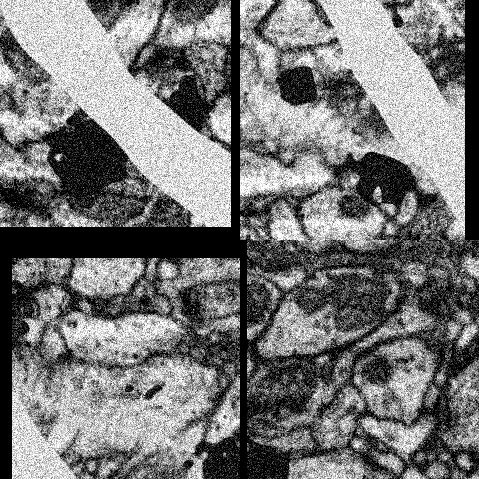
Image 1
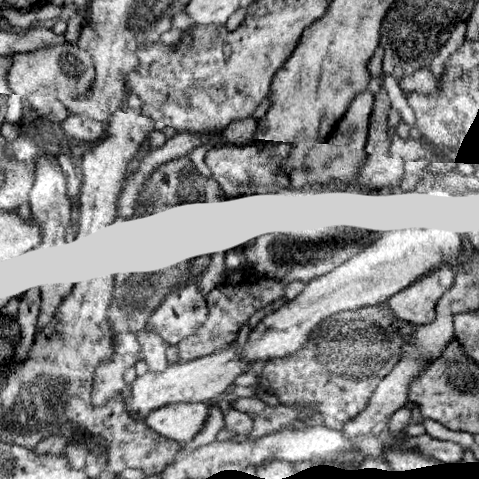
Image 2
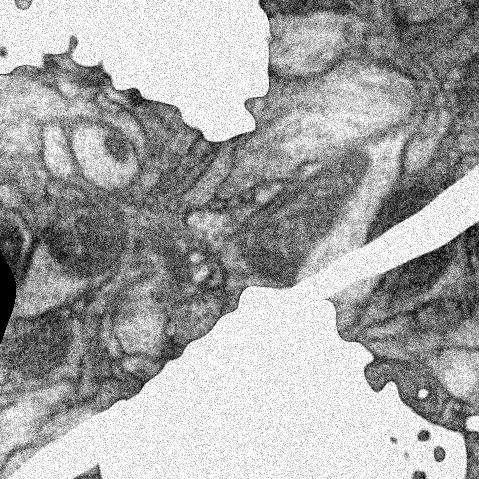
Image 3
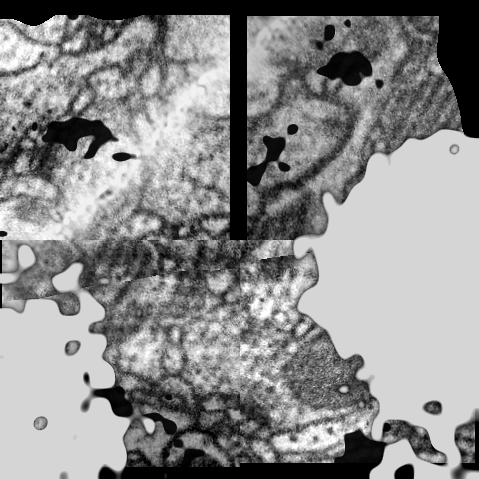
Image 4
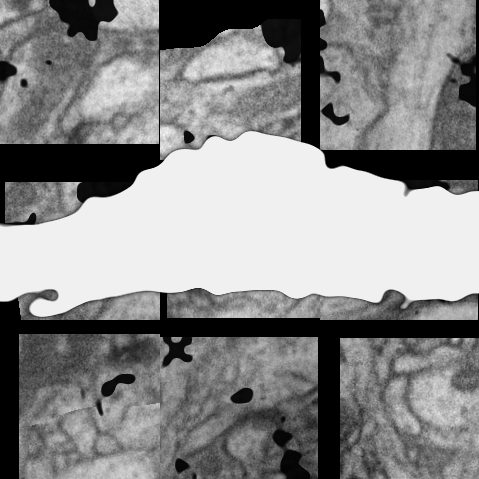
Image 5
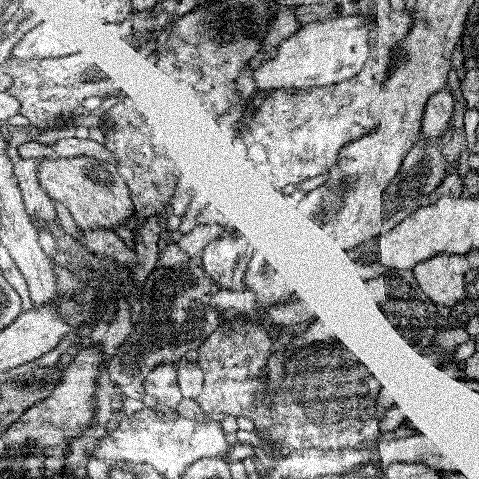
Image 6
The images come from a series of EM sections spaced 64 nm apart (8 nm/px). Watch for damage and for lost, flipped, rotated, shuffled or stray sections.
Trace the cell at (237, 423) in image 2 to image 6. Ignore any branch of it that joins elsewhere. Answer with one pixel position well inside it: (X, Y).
(239, 471)

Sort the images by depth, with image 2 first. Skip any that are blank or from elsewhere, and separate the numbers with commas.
2, 5, 6, 4, 3, 1

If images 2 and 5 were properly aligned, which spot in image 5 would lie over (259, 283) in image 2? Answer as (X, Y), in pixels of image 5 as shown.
(150, 363)

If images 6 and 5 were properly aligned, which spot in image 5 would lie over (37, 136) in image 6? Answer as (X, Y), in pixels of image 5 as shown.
(413, 346)

